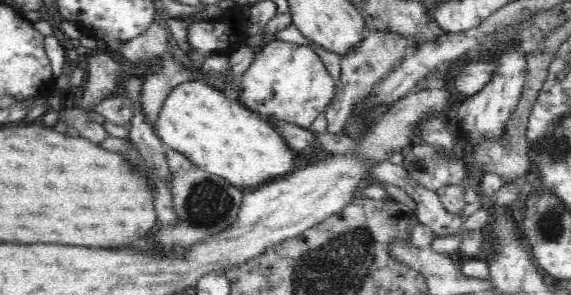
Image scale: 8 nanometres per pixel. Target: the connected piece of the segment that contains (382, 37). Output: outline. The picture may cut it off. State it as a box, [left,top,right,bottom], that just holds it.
[325,28,417,134]

